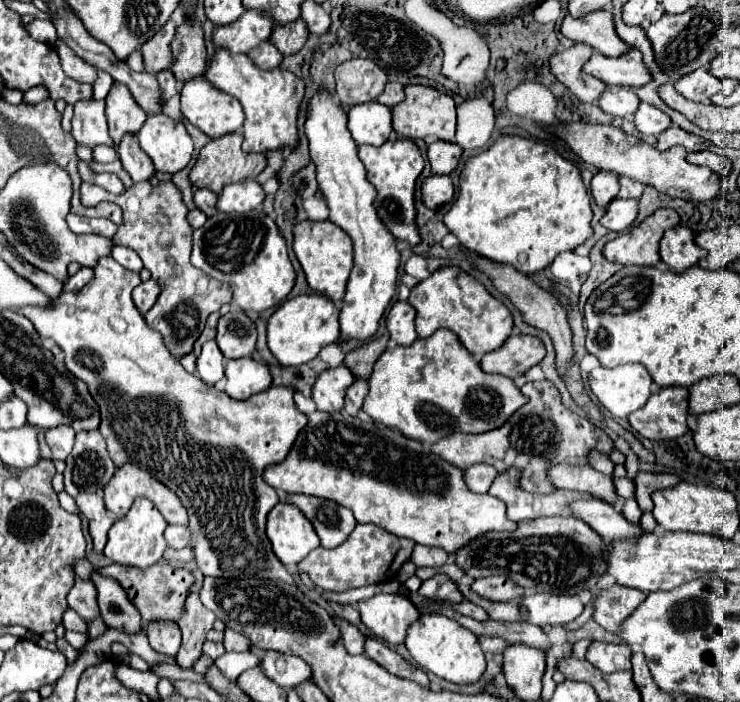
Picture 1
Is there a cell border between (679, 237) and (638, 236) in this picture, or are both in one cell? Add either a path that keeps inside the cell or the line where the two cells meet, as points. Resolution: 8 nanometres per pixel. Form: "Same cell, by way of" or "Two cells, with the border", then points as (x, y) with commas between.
Two cells, with the border (660, 263), (658, 246), (661, 242), (661, 239), (663, 238), (663, 233), (665, 233), (666, 230), (674, 229), (675, 227), (680, 226)

